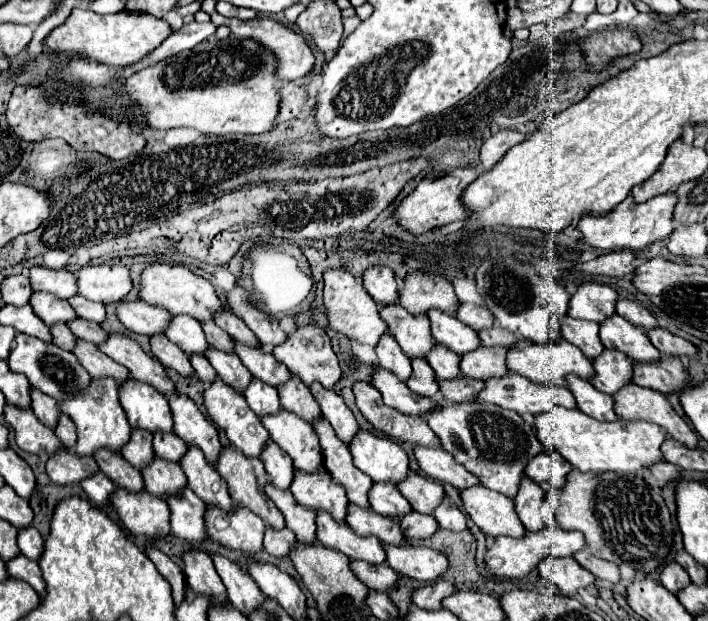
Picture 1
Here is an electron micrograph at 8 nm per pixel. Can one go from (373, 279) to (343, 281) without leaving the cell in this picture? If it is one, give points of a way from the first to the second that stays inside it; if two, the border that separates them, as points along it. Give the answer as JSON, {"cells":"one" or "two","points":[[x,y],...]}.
{"cells":"two","points":[[360,279],[361,283],[364,285],[365,291],[368,292],[368,294],[374,299],[374,302],[376,302],[379,308]]}

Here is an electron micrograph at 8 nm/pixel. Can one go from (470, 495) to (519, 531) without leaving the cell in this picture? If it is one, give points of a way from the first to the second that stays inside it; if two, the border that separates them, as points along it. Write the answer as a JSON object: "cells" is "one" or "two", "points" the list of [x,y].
{"cells":"one","points":[[503,511]]}

